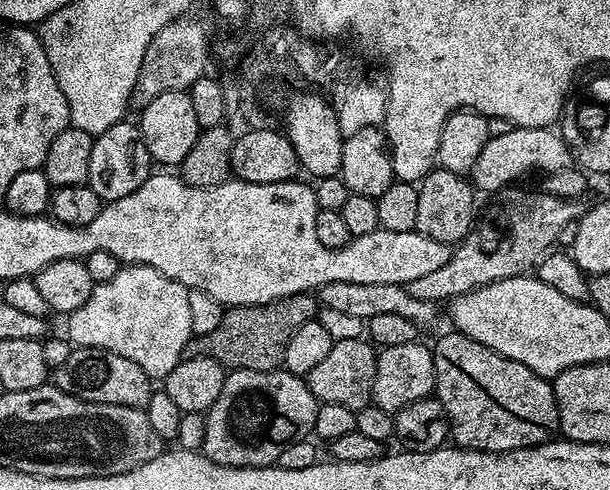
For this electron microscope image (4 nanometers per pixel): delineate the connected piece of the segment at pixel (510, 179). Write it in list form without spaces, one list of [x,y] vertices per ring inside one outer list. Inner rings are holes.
[[[554,128],[521,129],[508,131],[505,135],[490,137],[475,164],[473,185],[476,190],[498,194],[508,186],[514,186],[526,173],[539,172],[540,175],[556,173],[572,168],[573,150],[563,138],[562,132]]]

